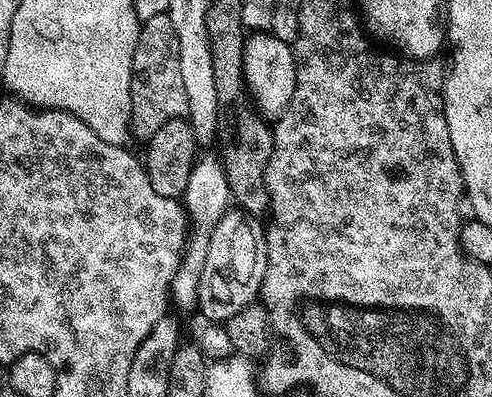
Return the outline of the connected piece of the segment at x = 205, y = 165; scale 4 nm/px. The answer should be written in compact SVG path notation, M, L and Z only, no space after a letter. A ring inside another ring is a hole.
M203 151L195 159L192 166L192 178L188 178L184 207L188 215L192 231L189 233L185 252L181 253L178 261L178 270L170 283L170 293L175 305L182 308L193 309L198 302L198 287L200 286L200 274L204 270L204 261L208 259L208 242L216 222L231 207L232 197L228 186L228 174L222 165L221 155L213 156L212 153Z

